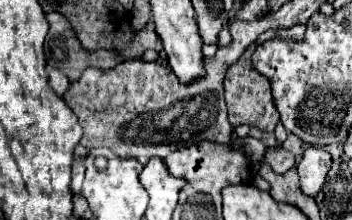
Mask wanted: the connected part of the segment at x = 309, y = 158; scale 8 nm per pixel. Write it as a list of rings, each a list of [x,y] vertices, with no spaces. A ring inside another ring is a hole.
[[[308,148],[304,156],[298,162],[298,176],[302,192],[310,198],[316,198],[316,194],[322,190],[326,182],[326,174],[330,170],[332,158],[322,148]]]

